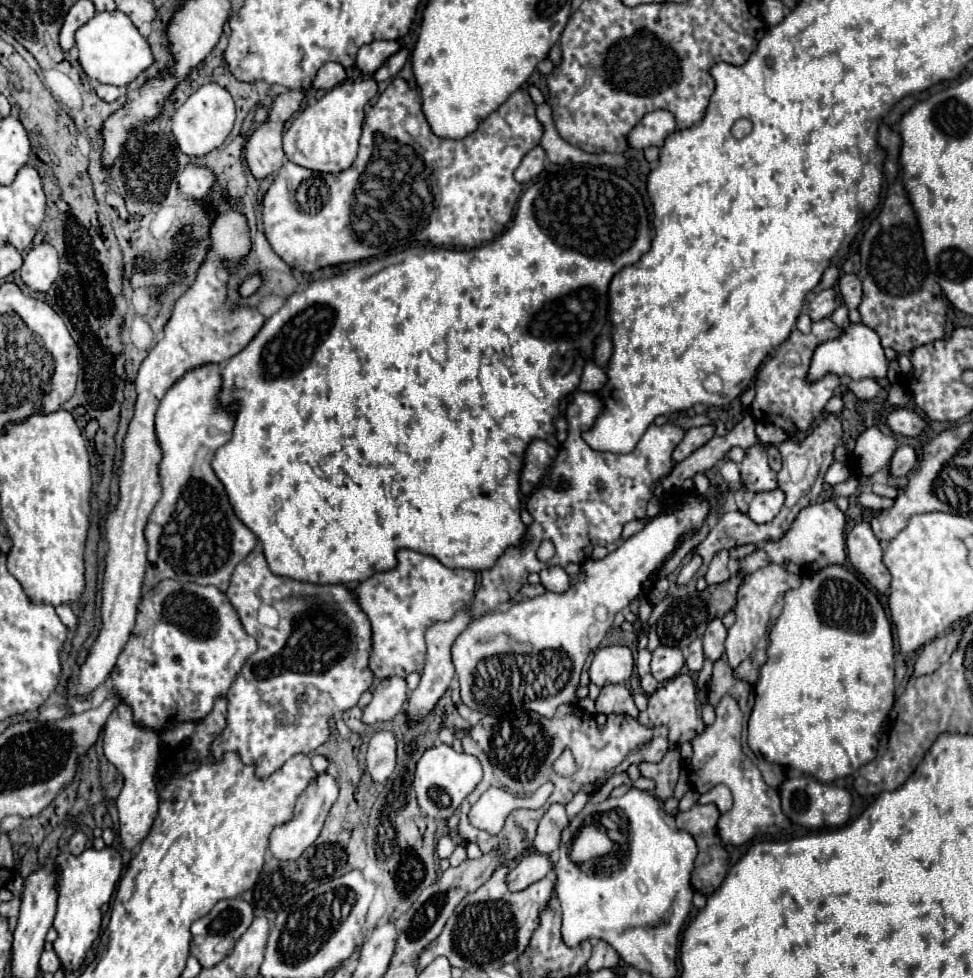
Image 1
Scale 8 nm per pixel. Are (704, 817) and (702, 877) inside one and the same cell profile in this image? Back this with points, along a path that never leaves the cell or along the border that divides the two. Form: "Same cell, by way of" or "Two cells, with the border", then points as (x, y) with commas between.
Same cell, by way of (704, 847)

